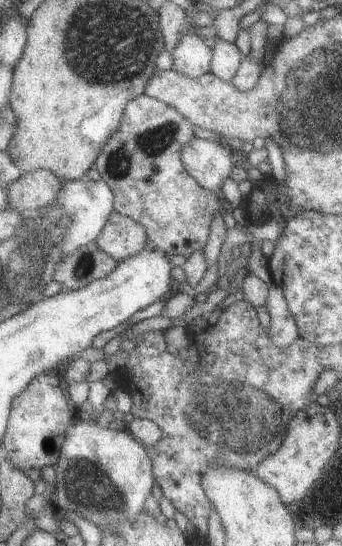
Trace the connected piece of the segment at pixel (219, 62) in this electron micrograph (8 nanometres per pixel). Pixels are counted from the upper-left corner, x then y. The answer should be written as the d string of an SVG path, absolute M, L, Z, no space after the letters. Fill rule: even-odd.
M216 37L211 49L210 72L217 78L229 82L237 72L243 57L234 42L227 42Z

